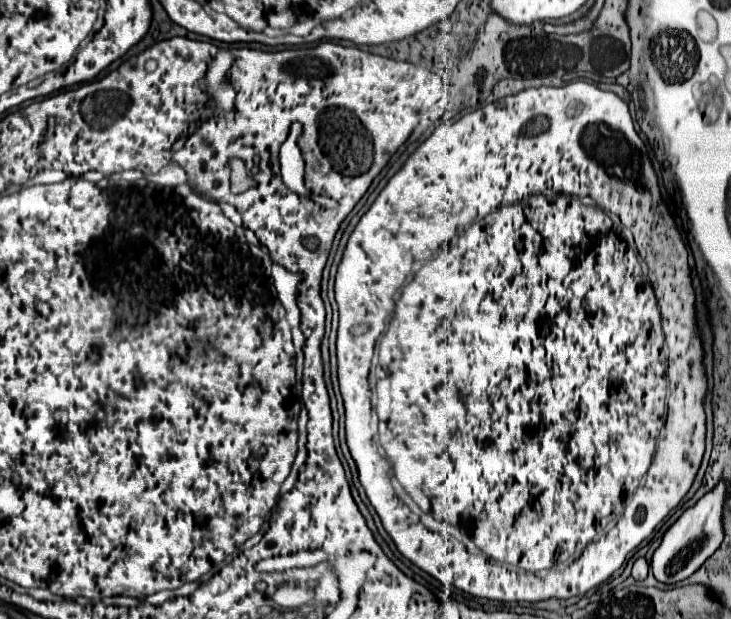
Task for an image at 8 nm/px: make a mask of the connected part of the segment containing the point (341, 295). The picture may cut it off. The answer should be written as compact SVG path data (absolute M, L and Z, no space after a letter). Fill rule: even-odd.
M578 80L578 82L570 82L566 86L560 88L548 88L548 86L540 86L540 88L528 88L522 90L518 94L506 96L498 102L492 102L488 106L484 106L482 110L470 112L466 116L462 116L458 122L454 124L440 124L434 134L422 142L412 154L410 158L404 162L404 166L388 180L388 184L384 186L384 190L378 194L378 198L374 200L374 204L370 206L370 210L360 218L358 226L354 228L348 246L344 250L342 262L337 268L336 272L336 302L338 304L338 312L340 312L340 326L338 326L337 340L338 346L338 382L340 382L340 392L344 398L344 408L346 408L346 440L350 444L350 454L358 466L358 476L360 476L360 484L366 490L366 496L370 500L370 504L374 506L376 514L382 520L382 526L386 528L386 532L390 534L390 538L394 540L394 544L398 546L398 550L410 560L414 562L418 568L422 568L424 572L428 572L430 576L438 578L444 586L456 586L472 596L478 598L488 598L488 600L498 600L502 602L538 602L541 600L548 600L548 598L570 598L570 596L582 596L586 594L590 588L606 582L628 558L628 554L632 550L636 550L640 546L640 542L644 538L648 538L654 528L668 516L668 512L678 506L678 502L686 496L686 492L690 490L694 476L698 472L698 466L702 462L702 454L704 454L704 436L706 436L706 414L702 408L702 398L706 394L706 376L704 376L704 368L702 368L702 344L700 338L696 336L694 330L694 318L692 318L692 306L694 306L694 290L692 290L692 282L690 282L690 268L688 268L688 250L680 238L680 232L676 230L674 218L668 214L666 208L660 208L660 190L658 190L658 178L656 172L652 168L652 162L648 158L646 152L646 144L642 142L642 138L638 136L638 132L634 132L634 122L632 116L628 112L628 104L622 102L614 92L604 92L598 86ZM580 198L592 198L596 206L584 206L580 202ZM610 214L616 214L620 218L620 224L624 228L628 228L632 232L632 238L624 238L620 232L616 232L614 222L610 218ZM642 262L648 266L648 272L642 272ZM370 384L374 387L377 399L370 399ZM405 491L414 498L414 502L424 510L424 512L432 512L434 518L442 518L443 521L437 521L437 530L428 530L422 522L420 517L415 512L412 512L406 504L400 502L400 494ZM451 523L462 526L470 538L474 540L474 544L484 552L480 556L476 554L468 554L468 550L464 548L461 541L453 537L453 533L457 533L457 529L451 529Z

